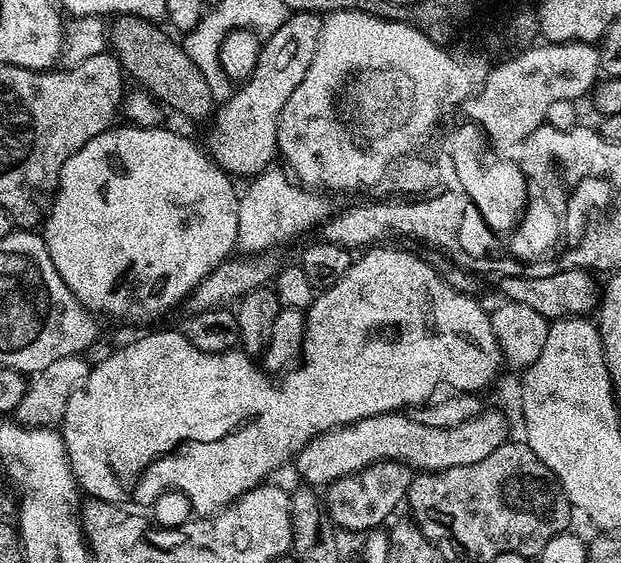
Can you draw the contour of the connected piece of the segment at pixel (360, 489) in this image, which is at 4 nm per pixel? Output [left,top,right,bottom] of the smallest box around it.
[326,460,412,534]

